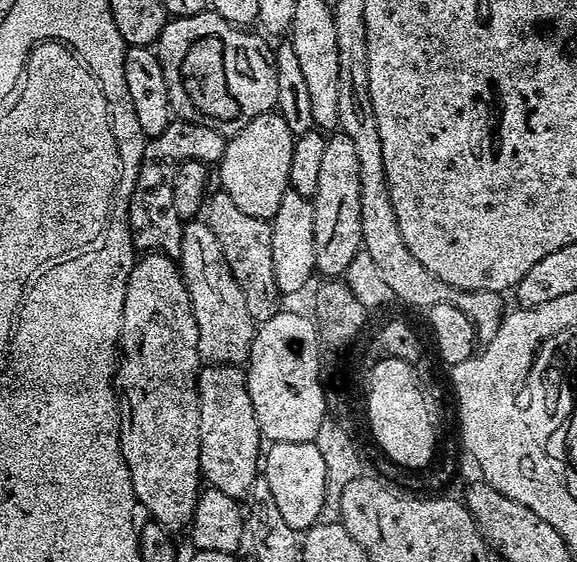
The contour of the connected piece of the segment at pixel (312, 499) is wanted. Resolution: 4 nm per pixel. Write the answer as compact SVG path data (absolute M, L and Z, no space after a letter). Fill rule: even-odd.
M315 442L273 443L269 448L272 449L269 452L267 449L262 456L262 478L266 482L270 482L270 491L274 494L282 519L294 529L307 530L320 520L320 515L322 514L327 486L325 459L322 458L322 453Z

